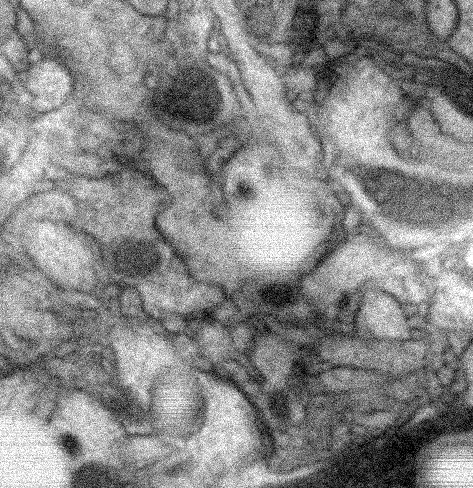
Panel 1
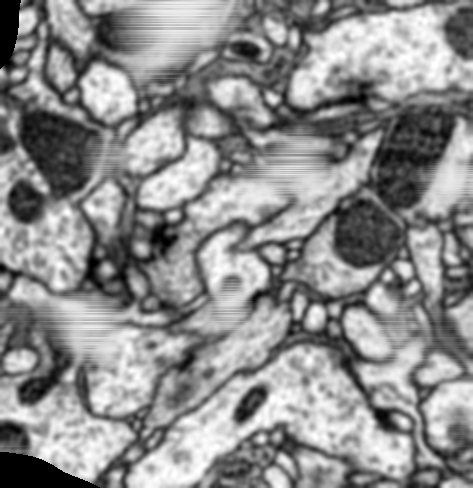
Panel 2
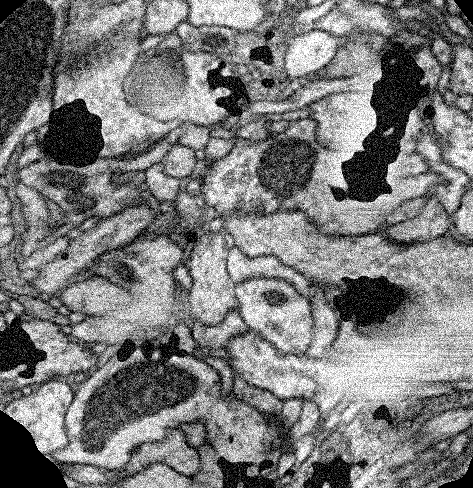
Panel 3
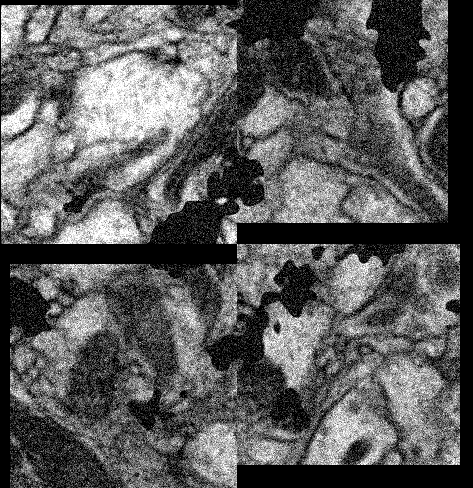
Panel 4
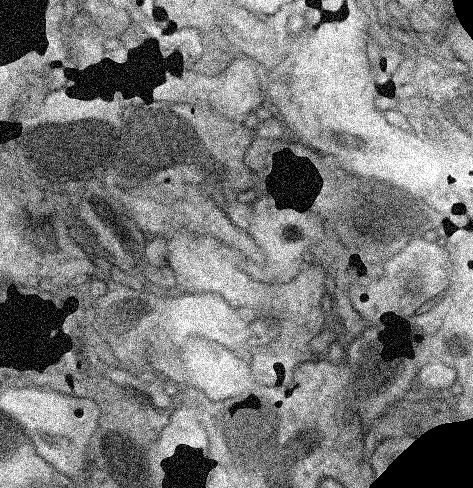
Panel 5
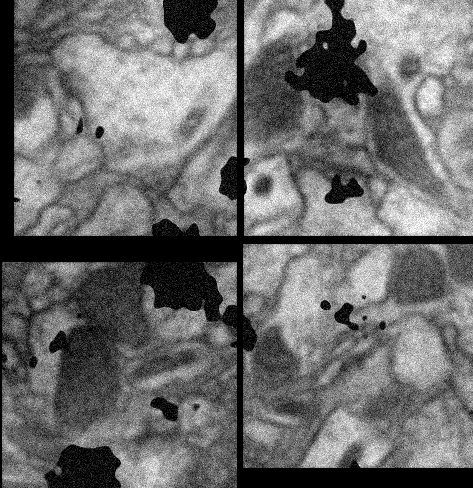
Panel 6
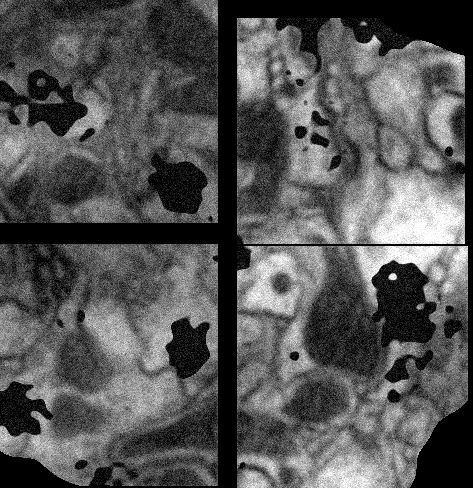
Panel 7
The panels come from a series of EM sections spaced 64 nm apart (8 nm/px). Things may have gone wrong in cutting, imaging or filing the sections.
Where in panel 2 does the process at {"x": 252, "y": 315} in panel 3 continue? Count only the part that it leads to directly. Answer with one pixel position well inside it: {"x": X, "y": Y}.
{"x": 235, "y": 278}

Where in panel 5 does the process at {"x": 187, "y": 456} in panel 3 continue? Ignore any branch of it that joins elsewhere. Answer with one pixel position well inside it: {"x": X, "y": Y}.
{"x": 189, "y": 0}

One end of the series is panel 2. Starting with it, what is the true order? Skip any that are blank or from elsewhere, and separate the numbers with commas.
2, 5, 6, 7, 4, 1, 3

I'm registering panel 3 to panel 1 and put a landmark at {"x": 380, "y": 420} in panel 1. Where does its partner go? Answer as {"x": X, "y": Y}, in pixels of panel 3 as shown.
{"x": 1, "y": 237}

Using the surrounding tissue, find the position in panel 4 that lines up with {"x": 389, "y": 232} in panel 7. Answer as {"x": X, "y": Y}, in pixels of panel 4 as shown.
{"x": 132, "y": 123}

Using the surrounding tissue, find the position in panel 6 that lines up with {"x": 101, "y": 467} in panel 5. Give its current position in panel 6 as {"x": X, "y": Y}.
{"x": 389, "y": 424}

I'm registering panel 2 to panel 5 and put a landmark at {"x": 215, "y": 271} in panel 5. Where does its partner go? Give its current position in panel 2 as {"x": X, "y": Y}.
{"x": 225, "y": 209}

